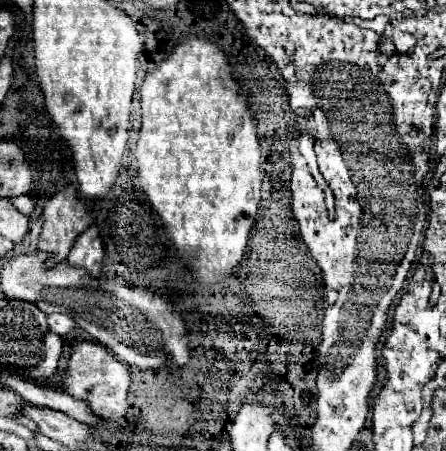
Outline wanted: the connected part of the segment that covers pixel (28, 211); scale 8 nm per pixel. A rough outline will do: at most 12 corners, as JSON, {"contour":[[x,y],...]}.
{"contour":[[28,195],[10,197],[20,213],[32,215],[34,203]]}

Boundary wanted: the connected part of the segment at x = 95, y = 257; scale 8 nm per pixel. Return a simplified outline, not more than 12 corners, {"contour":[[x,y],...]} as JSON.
{"contour":[[92,225],[78,235],[66,261],[92,277],[102,269],[104,245]]}

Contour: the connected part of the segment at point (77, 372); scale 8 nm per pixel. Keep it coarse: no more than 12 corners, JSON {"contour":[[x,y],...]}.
{"contour":[[100,343],[74,347],[58,375],[98,417],[128,413],[130,373]]}

